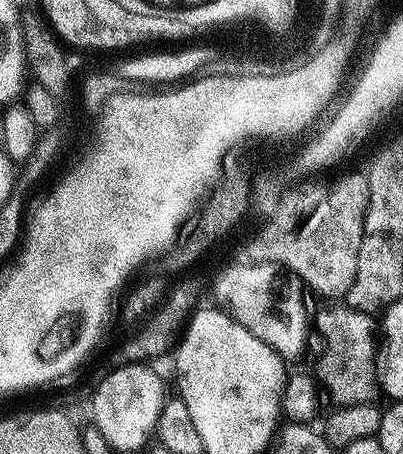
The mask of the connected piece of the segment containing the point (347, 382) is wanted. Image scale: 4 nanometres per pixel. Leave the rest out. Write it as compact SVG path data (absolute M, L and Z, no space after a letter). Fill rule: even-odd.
M333 302L330 308L321 308L315 314L315 332L321 335L321 340L325 345L321 348L321 353L317 356L316 379L320 387L334 401L336 407L359 406L360 404L372 404L379 396L379 385L377 383L377 358L379 355L379 344L375 339L375 320L368 312L360 312L349 307L344 302Z

